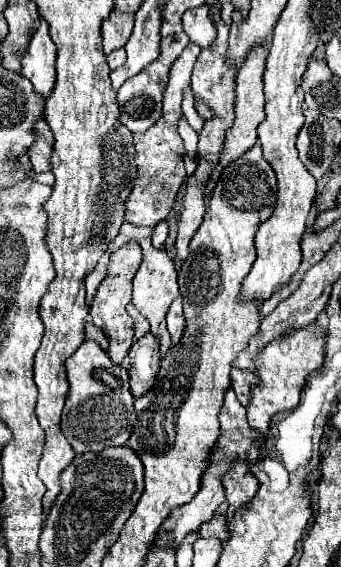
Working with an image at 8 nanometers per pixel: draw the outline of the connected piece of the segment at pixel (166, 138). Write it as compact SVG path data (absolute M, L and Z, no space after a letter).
M189 44L181 56L175 60L171 72L169 72L169 84L163 96L163 116L157 120L153 128L149 128L143 134L135 134L135 162L137 162L137 180L133 182L131 196L127 200L127 210L125 210L125 220L137 226L155 226L157 222L165 220L167 214L171 212L173 200L177 196L177 190L185 178L185 168L183 168L183 156L185 156L185 146L183 140L177 132L177 124L183 118L181 112L181 100L185 88L189 88L189 76L195 66L195 60L201 52L199 44Z

